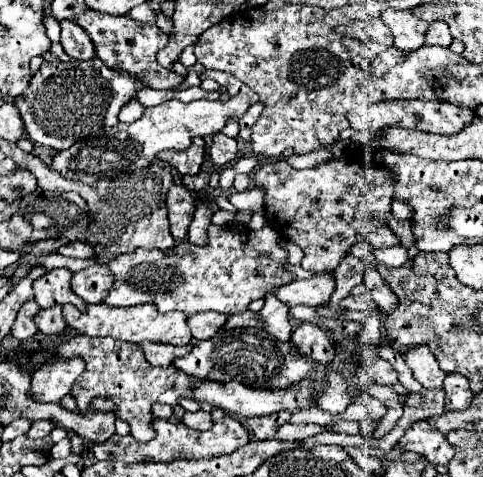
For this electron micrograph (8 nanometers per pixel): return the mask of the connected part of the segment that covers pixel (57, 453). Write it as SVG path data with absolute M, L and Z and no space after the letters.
M64 438L56 443L50 450L51 457L66 458L71 453L71 441L69 438Z

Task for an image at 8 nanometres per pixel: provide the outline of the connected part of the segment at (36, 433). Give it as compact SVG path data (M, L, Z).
M49 419L35 421L35 423L31 425L27 437L29 437L29 439L43 439L43 437L47 437L47 435L53 431L53 427L55 427L55 423L49 421Z

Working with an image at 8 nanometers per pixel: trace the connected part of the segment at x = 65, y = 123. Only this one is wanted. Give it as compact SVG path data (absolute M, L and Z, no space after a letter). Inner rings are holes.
M99 57L69 63L45 61L33 75L31 85L15 99L15 105L31 141L51 149L67 149L73 143L99 133L103 127L117 125L121 107L137 99L137 91L143 87L143 81L131 77L129 73L109 69L103 61L99 61Z

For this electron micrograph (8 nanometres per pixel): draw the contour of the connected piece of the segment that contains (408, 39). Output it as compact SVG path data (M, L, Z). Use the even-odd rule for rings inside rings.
M385 9L385 11L381 11L381 21L391 29L395 47L399 47L401 51L419 49L425 43L423 35L425 35L429 23L413 17L411 11Z

